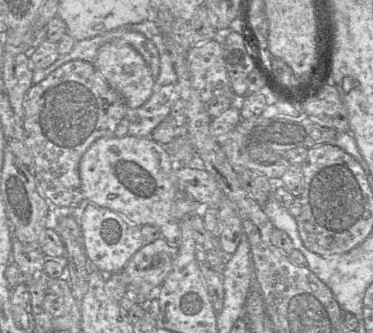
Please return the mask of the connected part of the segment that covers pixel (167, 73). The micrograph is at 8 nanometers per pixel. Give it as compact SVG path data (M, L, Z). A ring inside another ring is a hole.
M149 18L142 23L124 28L130 28L143 34L156 46L159 52L160 70L149 99L138 110L127 107L126 117L118 124L114 136L123 137L129 134L137 137L150 137L154 128L168 117L174 103L180 99L180 86L172 60L164 44L164 34L159 30L154 19Z

